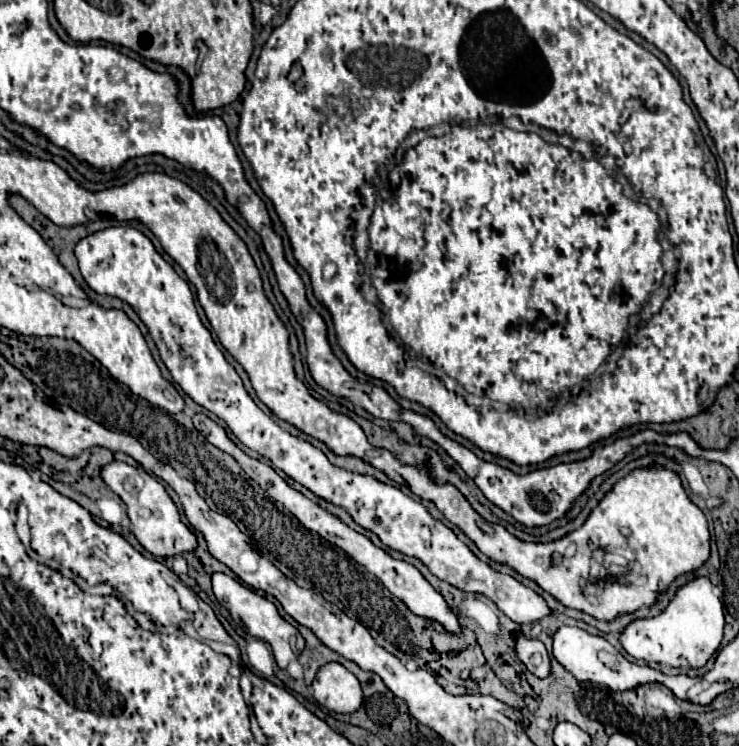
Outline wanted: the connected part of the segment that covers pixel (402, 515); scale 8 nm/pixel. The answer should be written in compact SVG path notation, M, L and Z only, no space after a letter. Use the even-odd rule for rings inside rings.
M109 227L81 239L75 247L79 269L87 285L101 295L119 297L129 303L139 319L147 325L163 363L167 365L175 383L201 407L215 413L227 423L233 435L261 457L269 459L273 467L281 469L287 477L307 487L317 497L343 507L355 523L375 533L383 545L419 559L435 577L449 581L453 587L465 593L479 593L489 597L511 621L525 625L543 619L551 613L541 595L525 595L529 587L517 583L509 575L493 571L489 565L479 561L465 543L461 543L454 532L441 521L433 519L429 511L418 501L413 501L399 489L387 489L373 477L349 473L329 463L321 449L309 441L301 441L281 429L269 415L265 415L255 401L247 395L241 377L227 363L211 333L203 327L193 293L189 285L177 275L177 271L155 251L153 243L137 229Z

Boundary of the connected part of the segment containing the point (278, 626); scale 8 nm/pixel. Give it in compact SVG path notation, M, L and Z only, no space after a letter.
M221 573L213 575L213 593L215 593L217 601L229 609L231 617L239 626L244 627L246 632L253 635L253 637L257 637L257 639L261 639L261 641L271 645L275 661L277 661L277 665L281 669L285 669L293 657L301 655L301 651L303 651L301 633L277 613L277 607L269 599L257 595L247 585L235 581L233 577L221 575Z

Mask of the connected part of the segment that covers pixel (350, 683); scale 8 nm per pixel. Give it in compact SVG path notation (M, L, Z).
M339 663L319 669L313 683L313 697L335 713L355 713L363 705L363 691L353 673Z

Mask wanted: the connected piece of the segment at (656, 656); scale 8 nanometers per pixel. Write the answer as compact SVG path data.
M697 577L677 591L675 599L659 617L633 621L621 633L621 645L631 657L643 659L647 663L667 663L671 667L703 669L721 645L723 625L723 601L717 597L707 577Z

